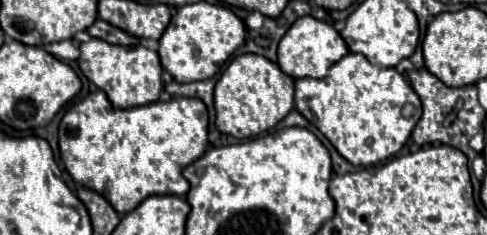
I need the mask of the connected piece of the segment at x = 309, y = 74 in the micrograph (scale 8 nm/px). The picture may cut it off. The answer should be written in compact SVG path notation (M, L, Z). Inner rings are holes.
M314 16L298 18L278 44L278 66L292 78L324 78L332 64L348 54L348 46L336 28Z

